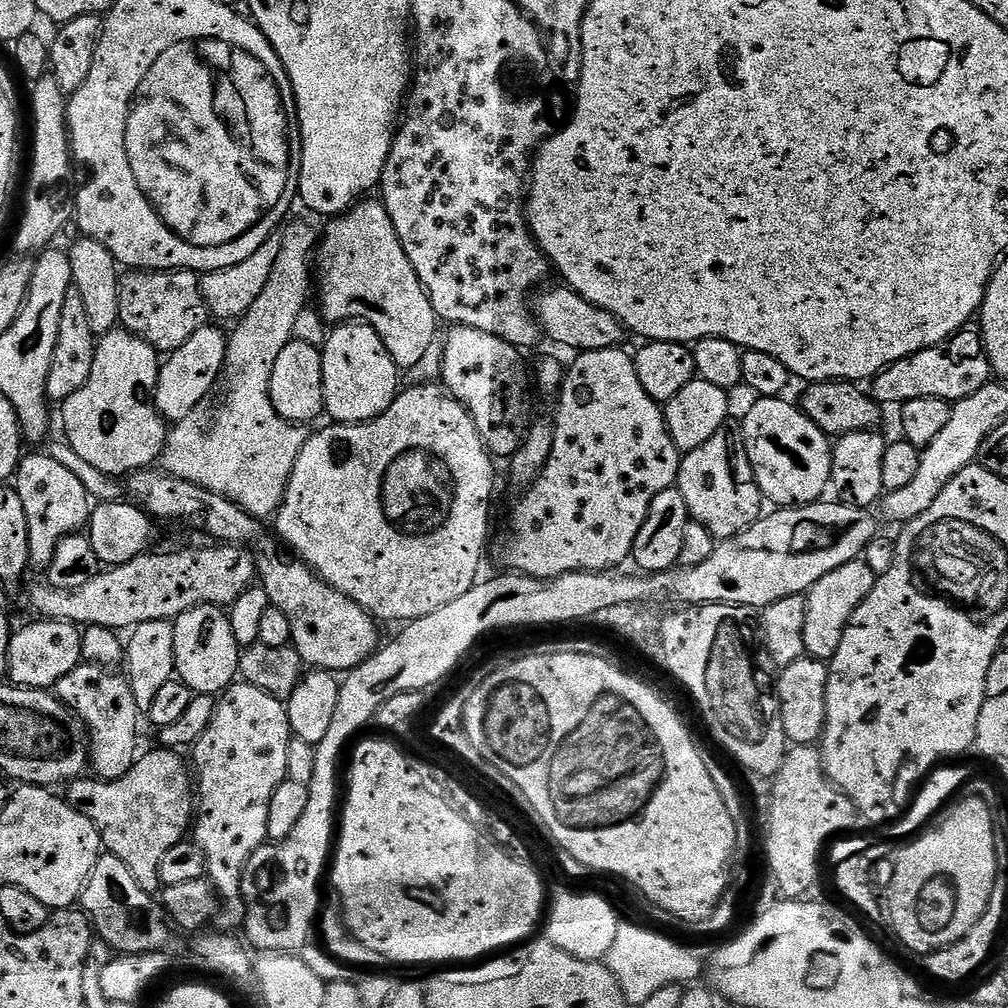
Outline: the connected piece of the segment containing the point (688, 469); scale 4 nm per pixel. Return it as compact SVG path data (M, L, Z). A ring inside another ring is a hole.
M739 423L722 425L710 442L702 442L698 450L683 453L675 487L680 489L682 498L686 498L689 517L706 526L717 542L742 534L762 515L760 487L746 454Z

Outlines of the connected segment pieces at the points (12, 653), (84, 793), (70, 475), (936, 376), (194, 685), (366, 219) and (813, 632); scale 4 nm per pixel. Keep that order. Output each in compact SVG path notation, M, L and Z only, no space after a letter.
M43 618L33 619L33 624L28 624L25 628L17 627L12 634L12 641L8 647L8 676L13 685L22 688L42 688L51 689L70 670L74 670L82 662L82 640L81 629L75 624L70 624L66 620L45 620Z
M156 746L153 752L148 752L145 756L143 753L136 759L130 766L130 770L122 774L122 778L117 780L81 778L71 781L66 788L66 799L70 807L78 810L78 814L86 814L86 818L94 822L94 826L100 831L101 845L111 855L122 858L126 866L130 866L130 874L134 874L134 882L138 882L138 886L142 886L142 890L149 894L161 891L162 858L166 858L166 853L174 850L174 846L185 843L187 836L184 835L187 832L189 835L190 825L194 820L194 780L185 757L183 760L180 755L179 751Z
M43 451L21 459L14 487L18 490L18 498L22 498L22 510L26 510L26 526L30 530L28 567L33 573L47 573L60 543L67 536L77 535L91 521L93 501L77 475Z
M961 330L953 339L947 341L946 347L927 348L918 354L902 358L879 372L870 384L872 399L881 406L899 406L906 402L914 402L914 398L942 398L955 402L962 398L970 398L970 394L982 390L982 386L986 386L993 379L994 373L987 358L967 360L964 357L964 348L969 348L977 354L983 353L984 350L983 339L976 334L971 336L970 333L971 331Z
M203 604L186 610L174 621L176 676L194 694L215 697L232 687L240 671L242 644L236 641L236 632L224 612L223 607Z
M379 199L367 200L329 219L328 229L322 232L322 243L318 248L319 259L324 259L324 289L320 292L320 308L329 325L339 326L345 322L370 325L382 338L386 350L390 350L390 358L394 358L401 370L407 370L429 359L428 351L436 340L438 317L434 306L430 306L430 298L425 294L418 274L414 274L414 266L410 266L410 258L406 258L406 250L402 250L402 242L398 242L390 214Z
M863 558L846 562L846 566L838 566L838 570L830 570L830 574L814 582L814 586L806 593L806 630L804 631L804 650L811 659L831 662L834 654L838 654L842 634L846 634L846 626L850 618L854 618L854 610L862 606L862 602L870 594L870 590L874 590L875 585L874 570L866 566Z

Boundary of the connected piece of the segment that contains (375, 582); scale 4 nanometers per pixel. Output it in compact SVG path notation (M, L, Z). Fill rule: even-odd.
M439 383L416 384L408 386L397 395L392 405L378 418L368 420L364 424L329 423L329 428L321 432L312 432L302 446L302 454L298 454L298 462L294 462L294 470L288 479L288 489L284 502L274 517L275 535L299 559L309 564L322 580L334 590L346 594L358 606L362 606L377 621L400 620L407 622L426 618L426 614L434 614L441 606L450 606L457 598L478 583L481 575L480 563L484 560L484 547L488 544L488 523L492 520L492 495L496 492L496 468L494 457L485 448L482 434L478 434L478 426L474 418L449 394L448 389Z

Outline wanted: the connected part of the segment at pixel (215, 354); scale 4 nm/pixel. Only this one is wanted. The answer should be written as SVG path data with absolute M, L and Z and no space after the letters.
M205 326L190 334L190 338L186 338L186 342L182 342L182 346L175 348L166 362L161 363L154 399L156 408L165 421L175 422L189 416L195 408L205 403L204 399L221 379L229 337L226 332L224 336L222 329L212 327Z

